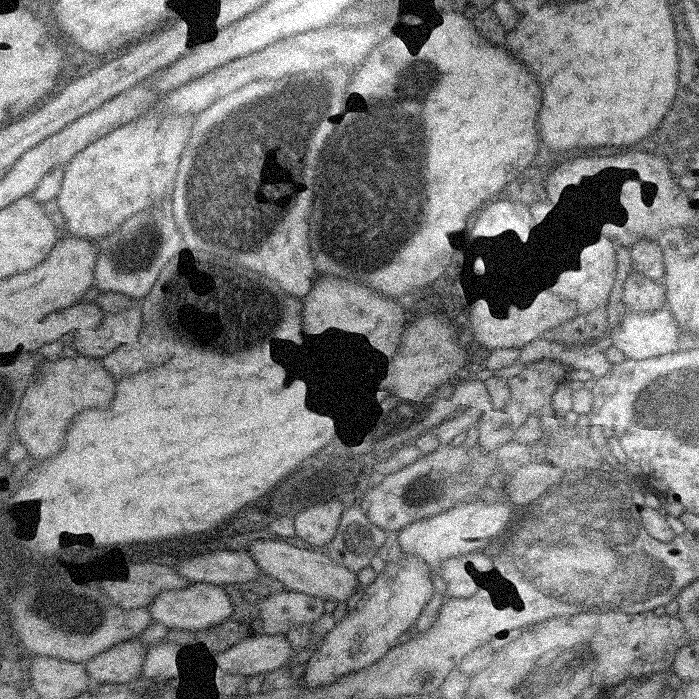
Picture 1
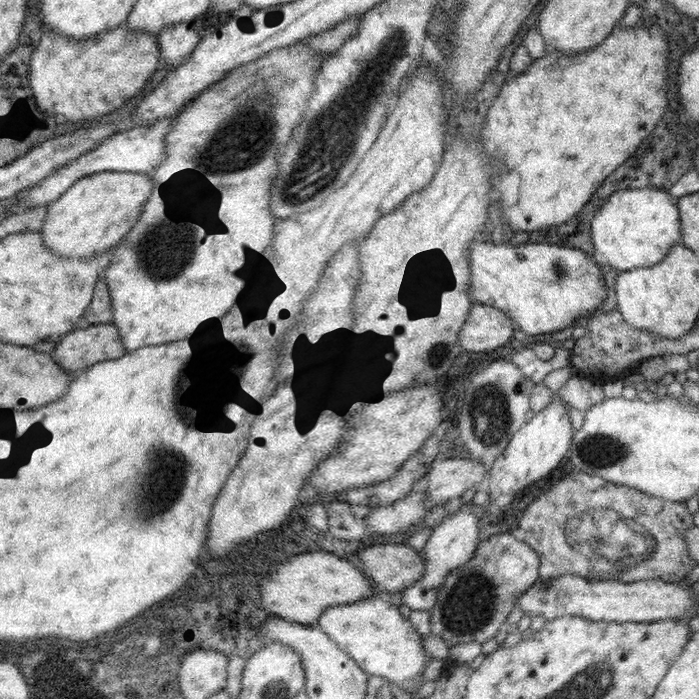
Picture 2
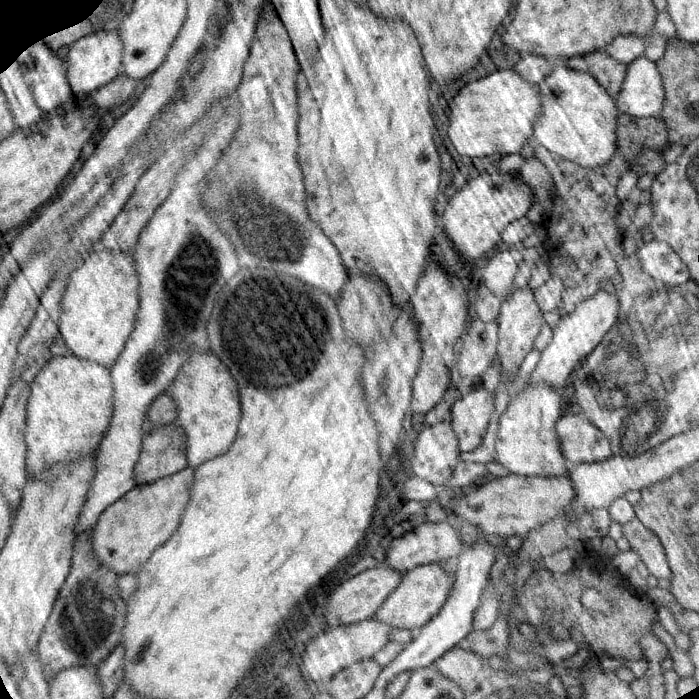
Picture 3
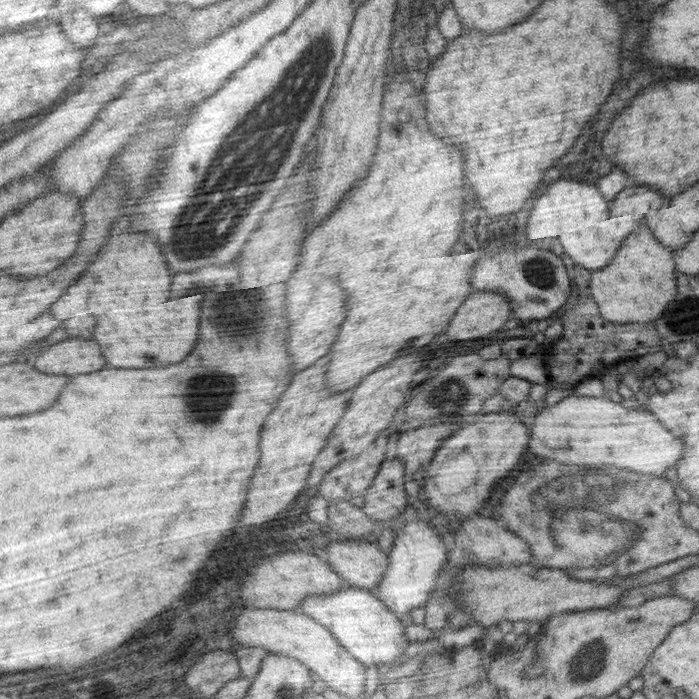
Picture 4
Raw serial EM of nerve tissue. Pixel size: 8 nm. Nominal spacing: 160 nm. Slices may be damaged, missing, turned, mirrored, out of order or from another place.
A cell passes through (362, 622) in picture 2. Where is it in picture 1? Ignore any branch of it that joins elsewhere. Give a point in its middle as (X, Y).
(202, 606)

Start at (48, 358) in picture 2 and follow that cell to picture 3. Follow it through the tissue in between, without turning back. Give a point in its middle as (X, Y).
(127, 533)

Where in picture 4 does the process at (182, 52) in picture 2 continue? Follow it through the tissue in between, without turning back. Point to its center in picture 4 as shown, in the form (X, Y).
(80, 23)

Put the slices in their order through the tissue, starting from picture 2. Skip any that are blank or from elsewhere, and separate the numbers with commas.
2, 4, 3, 1

